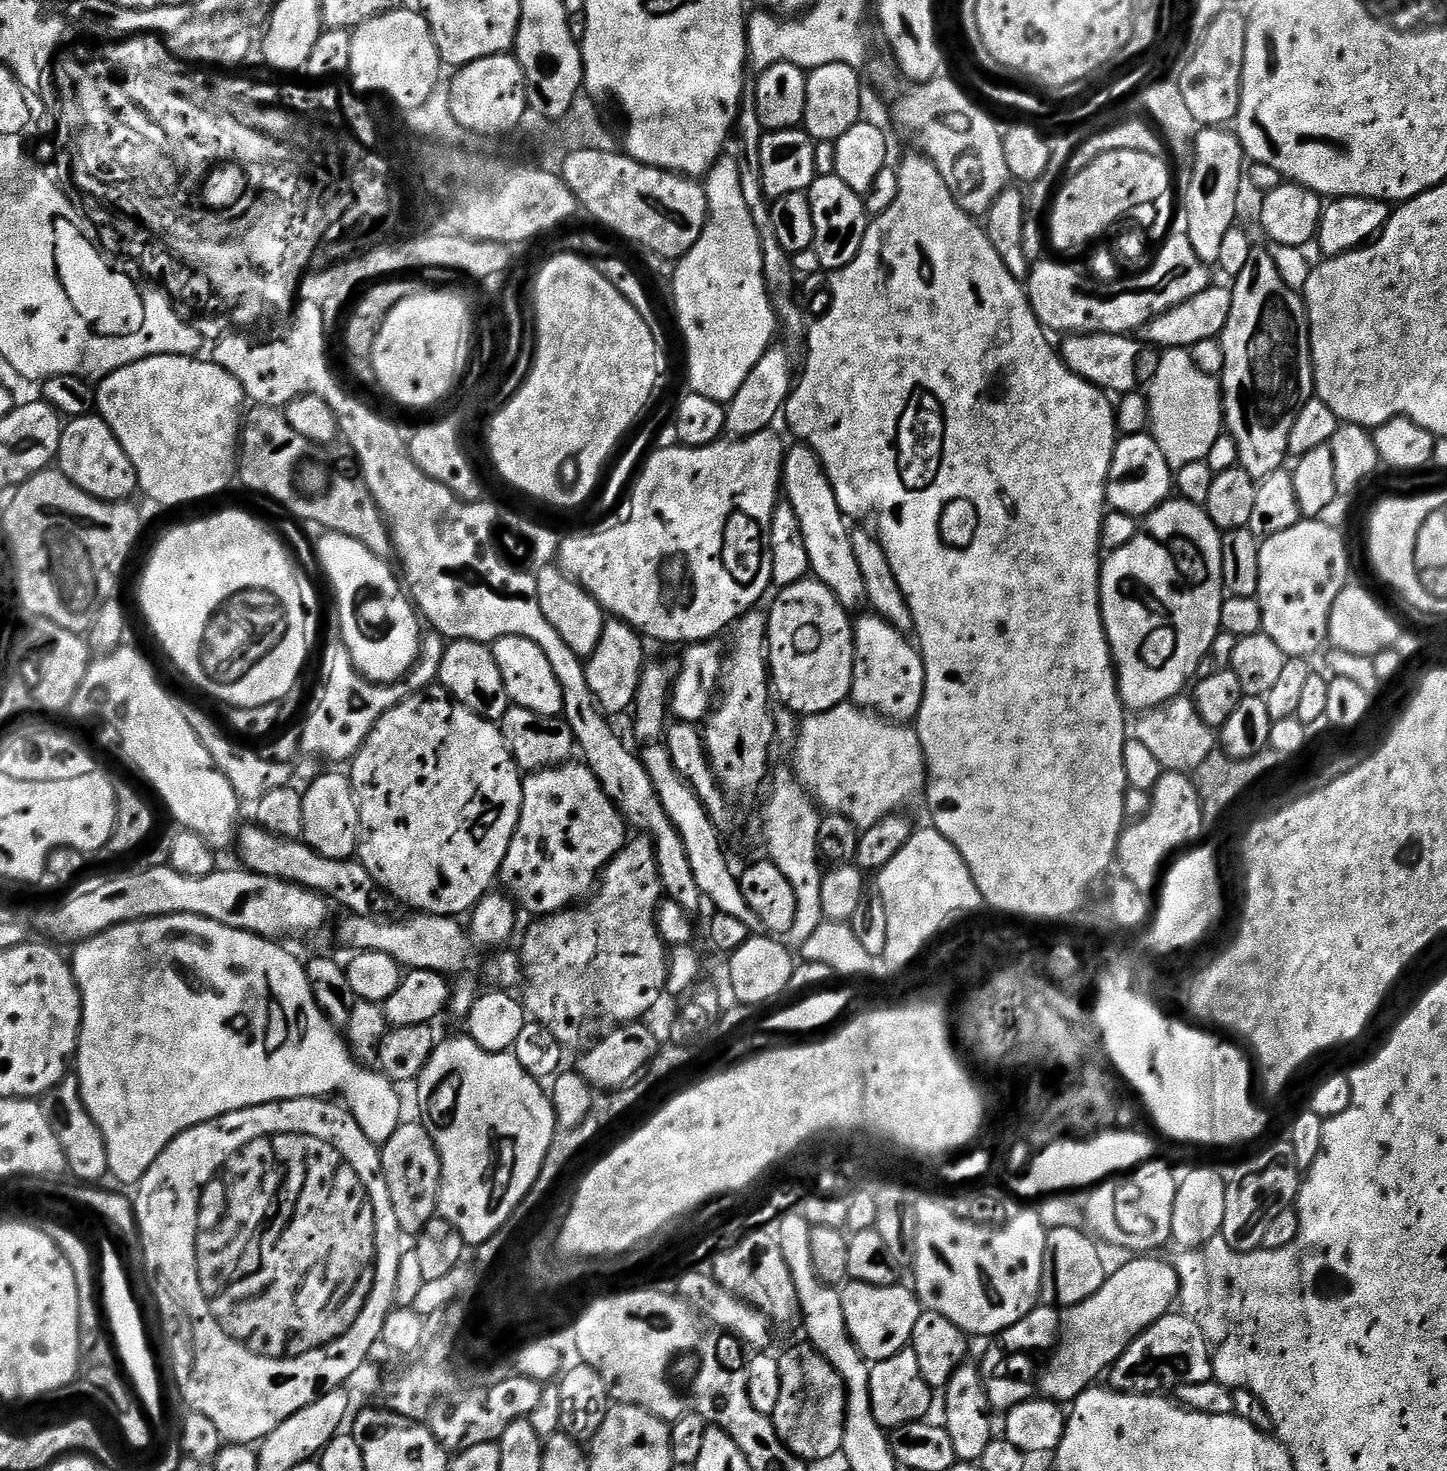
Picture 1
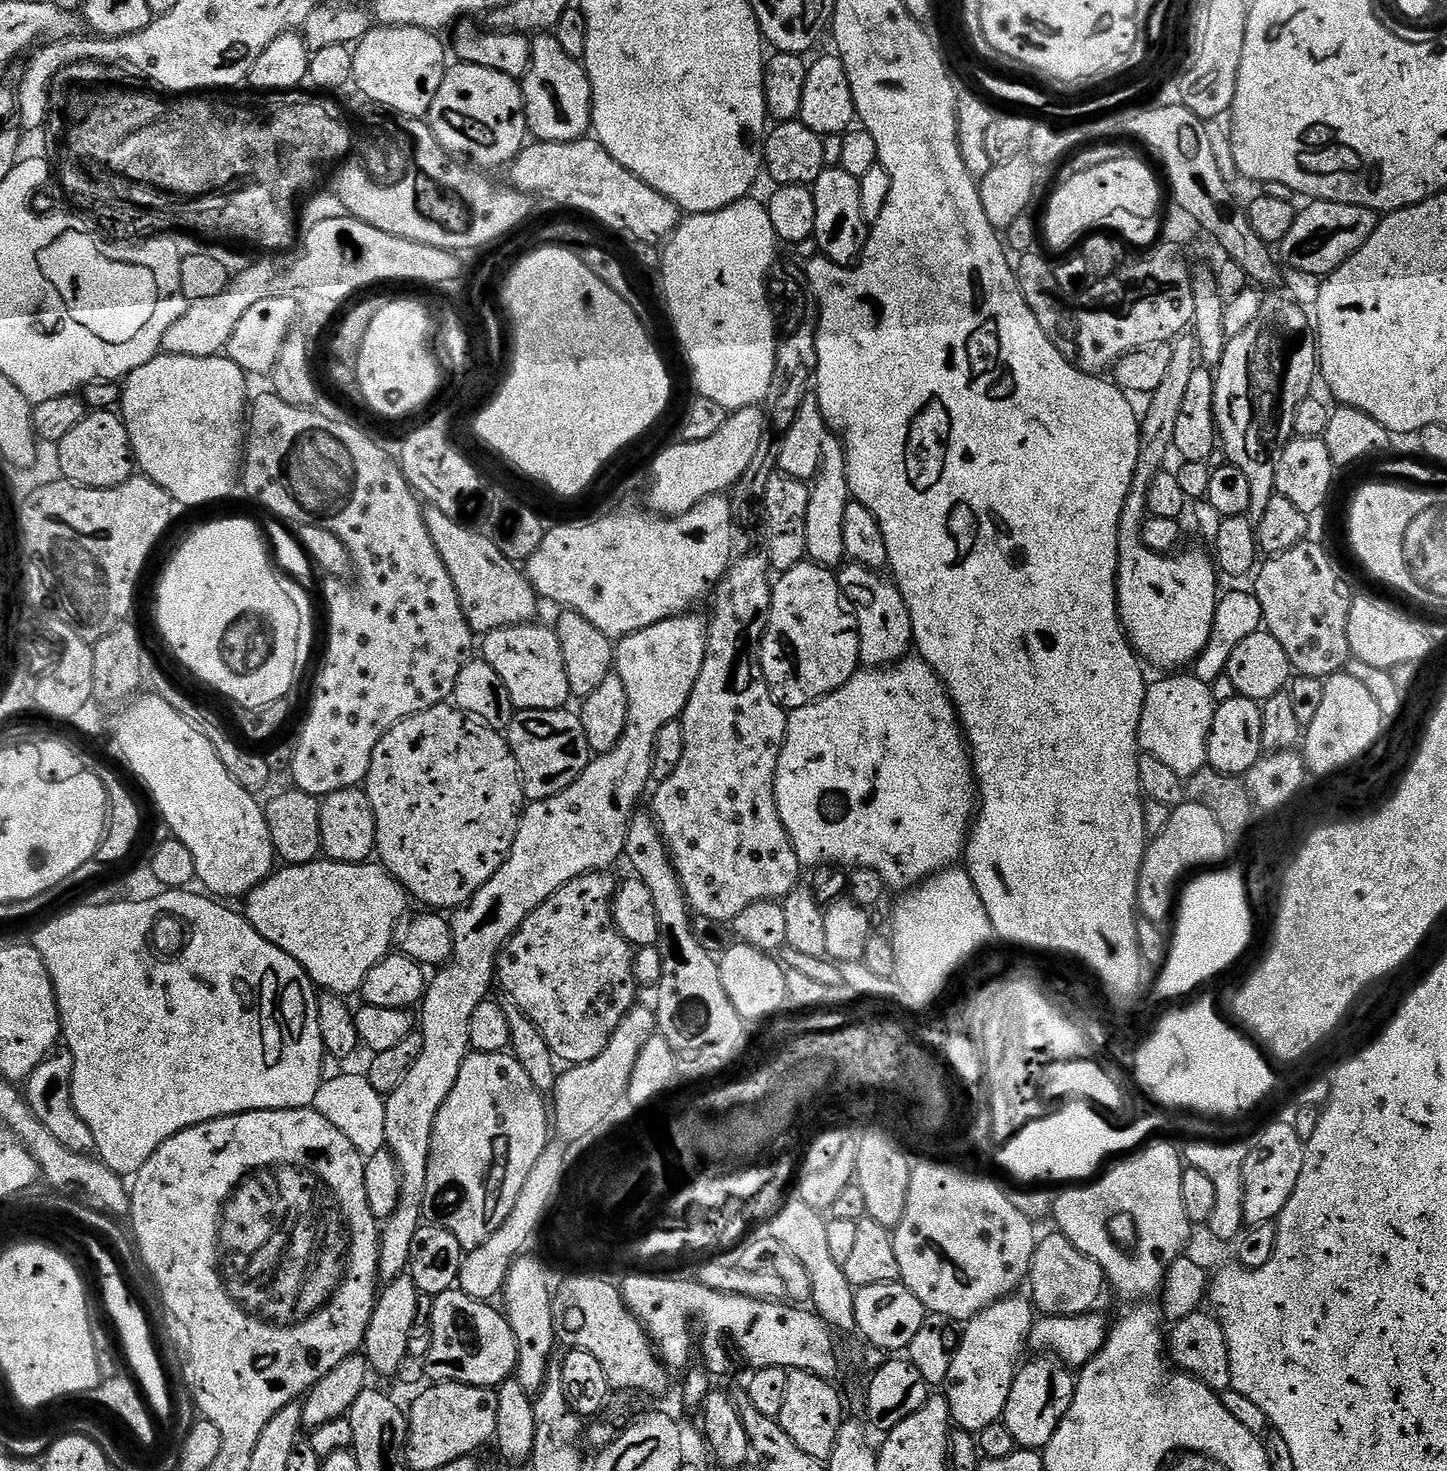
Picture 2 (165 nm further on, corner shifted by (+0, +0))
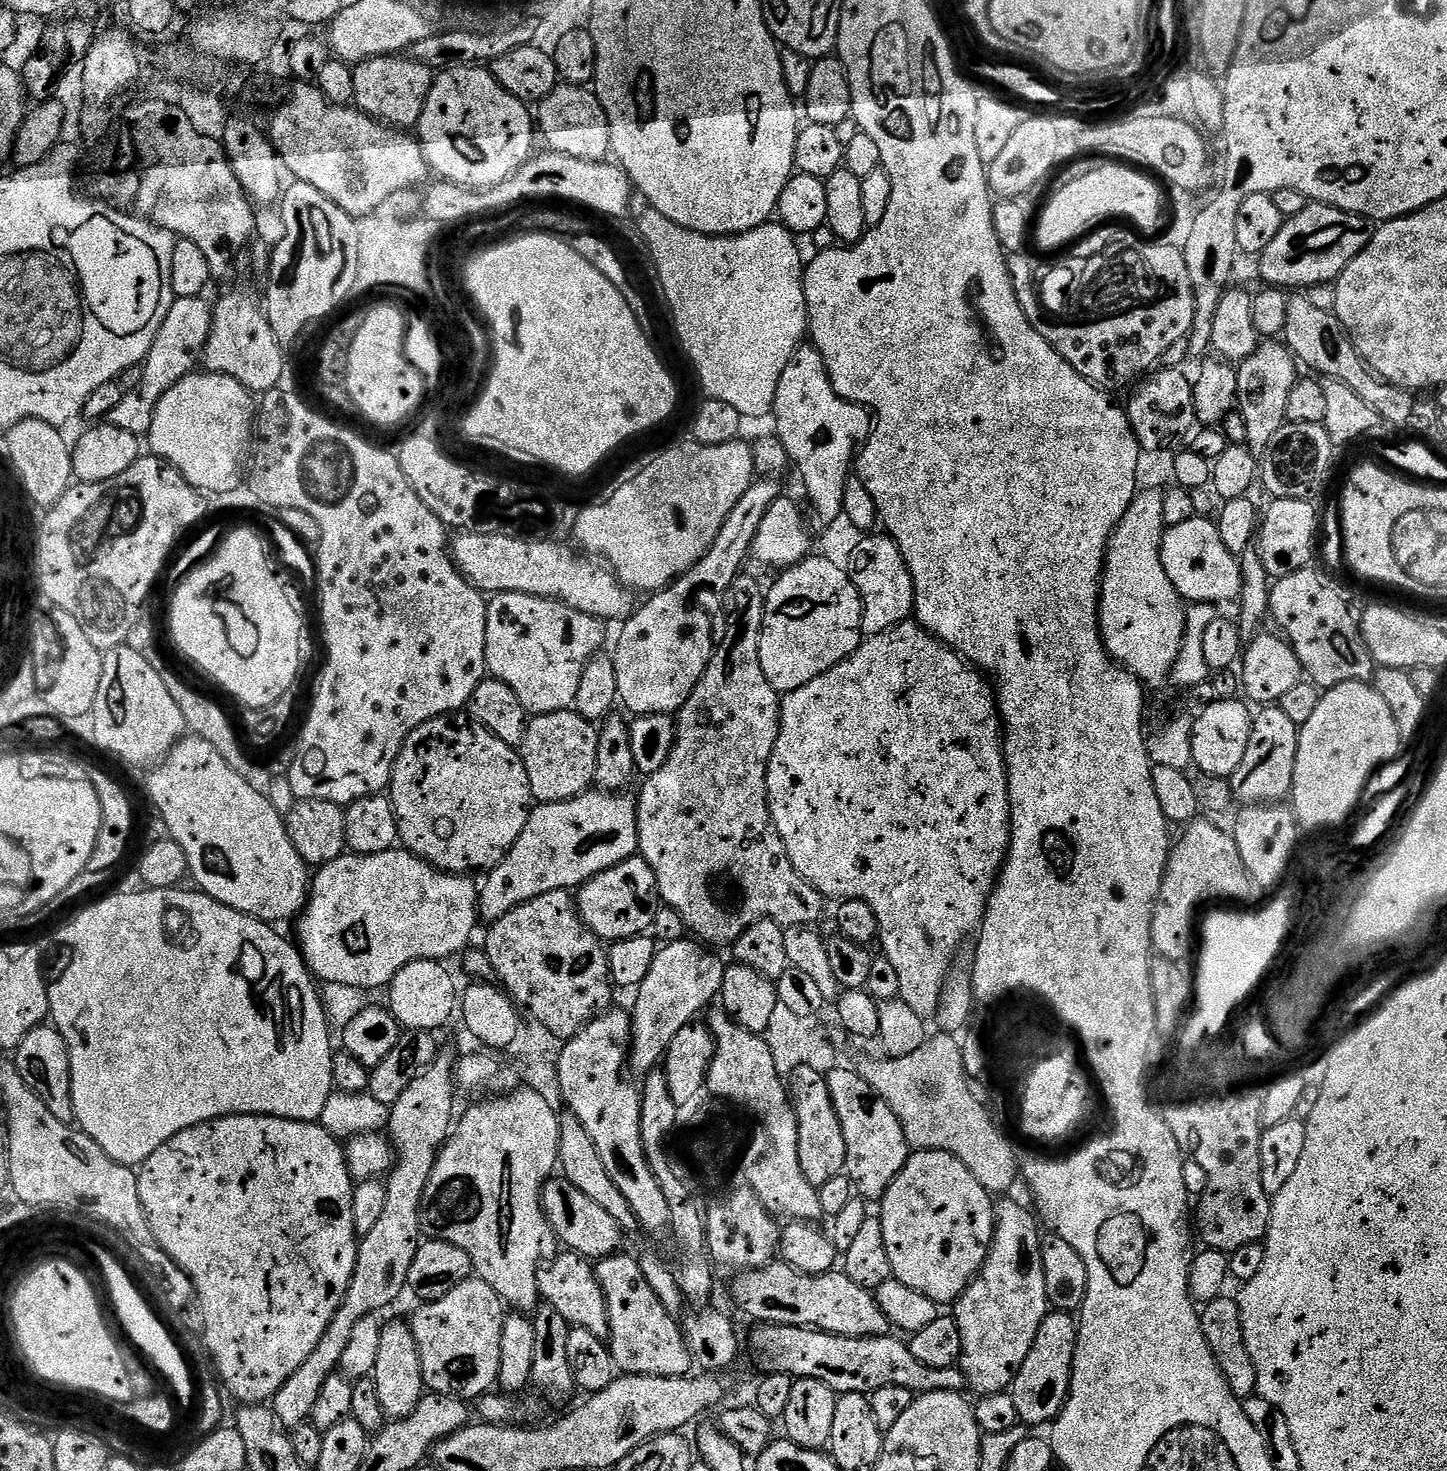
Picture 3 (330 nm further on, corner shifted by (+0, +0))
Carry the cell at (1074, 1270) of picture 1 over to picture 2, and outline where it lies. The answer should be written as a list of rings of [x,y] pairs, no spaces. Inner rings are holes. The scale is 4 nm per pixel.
[[[1053,1234],[1039,1241],[1034,1250],[1032,1265],[1026,1277],[1027,1283],[1032,1283],[1032,1293],[1030,1299],[1034,1305],[1035,1311],[1041,1317],[1045,1316],[1085,1316],[1087,1312],[1093,1311],[1097,1307],[1096,1303],[1100,1300],[1104,1288],[1106,1292],[1106,1281],[1104,1272],[1098,1262],[1094,1262],[1082,1250],[1078,1250],[1064,1236]]]

